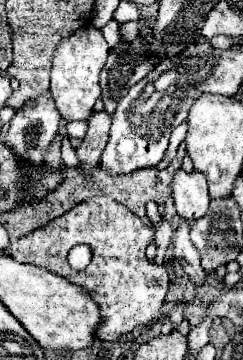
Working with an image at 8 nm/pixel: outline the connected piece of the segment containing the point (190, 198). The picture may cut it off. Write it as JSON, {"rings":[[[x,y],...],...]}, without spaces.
{"rings":[[[182,168],[174,174],[172,184],[172,198],[176,214],[188,222],[198,220],[208,210],[208,182],[202,172],[184,172]]]}

